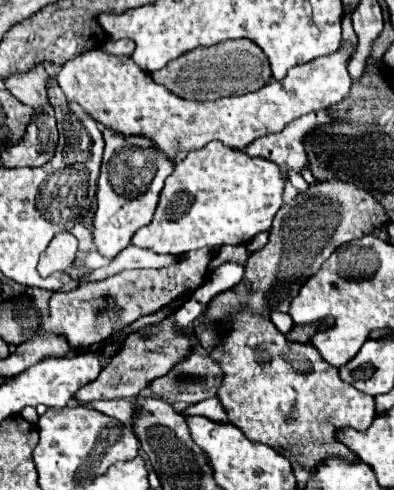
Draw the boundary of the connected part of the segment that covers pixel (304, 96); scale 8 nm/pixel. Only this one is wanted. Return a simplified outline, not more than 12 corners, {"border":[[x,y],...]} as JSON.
{"border":[[352,45],[248,95],[166,93],[100,47],[56,79],[98,123],[176,159],[242,151],[350,91]]}

